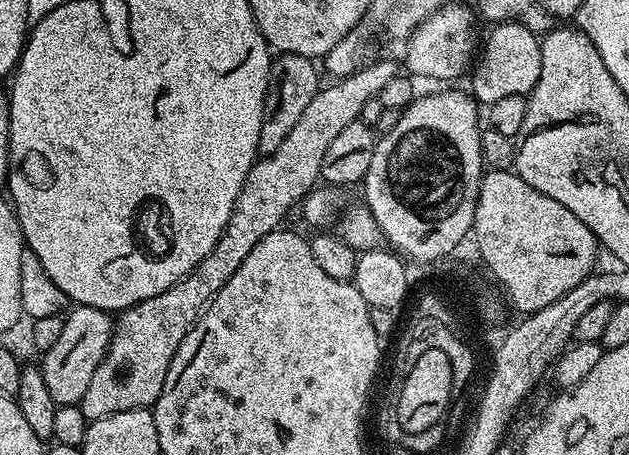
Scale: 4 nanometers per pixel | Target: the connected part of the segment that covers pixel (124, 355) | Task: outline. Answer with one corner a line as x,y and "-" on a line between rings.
378,59
375,63
369,63
359,67
351,75
330,81
327,87
325,84
318,90
312,97
312,101
308,101
308,109
300,113
300,121
296,121
296,129
292,129
292,133
288,133
288,137
280,141
280,147
270,155
262,155
254,162
248,177
244,177
240,197
236,197
234,212
220,241
216,241
212,253
208,253
208,257
200,261
198,268
188,273
176,285
172,285
172,289
164,289
164,293
156,297
148,297
148,301
140,301
117,316
106,355
100,361
100,365
96,365
96,373
92,373
92,381
88,384
88,390
84,392
80,404
87,421
108,417
112,413
120,413
137,407
153,408
155,401
160,397
160,389
164,389
164,377
168,373
168,365
176,349
180,349
180,341
184,341
184,337
193,329
194,322
205,311
210,300
214,298
214,294
225,285
228,277
232,277
232,273
236,273
236,269
240,269
244,257
252,253
253,247
268,233
279,230
283,226
282,218
293,207
295,210
296,205
301,204
302,200
314,190
322,174
324,153
328,153
328,145
332,145
333,139
345,127
359,122
364,109
364,101
368,101
368,97
376,97
380,89
384,89
384,85
388,85
388,81
392,81
392,77
400,71
400,67
397,67
390,59

